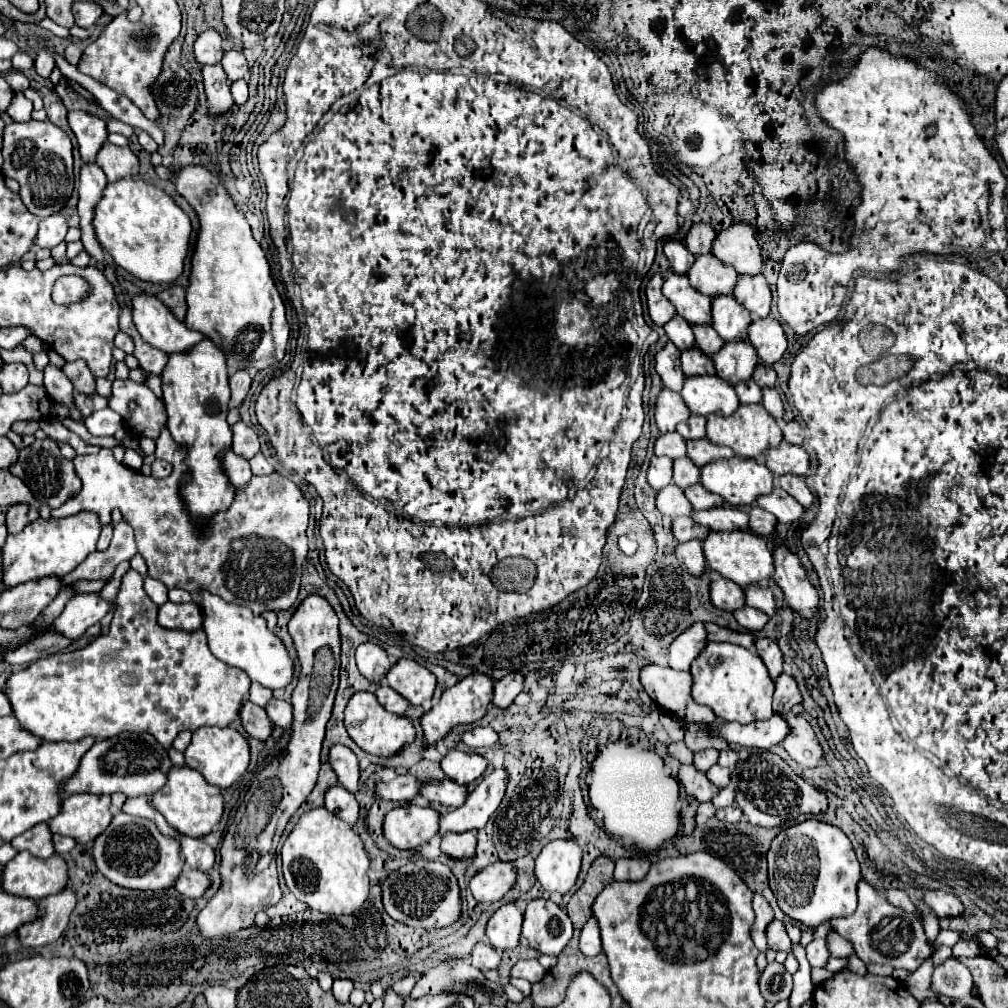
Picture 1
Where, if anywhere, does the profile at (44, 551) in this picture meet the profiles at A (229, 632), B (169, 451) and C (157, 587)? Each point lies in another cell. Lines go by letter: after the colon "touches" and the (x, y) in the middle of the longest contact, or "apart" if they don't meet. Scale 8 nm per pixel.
A: apart
B: touches (81, 512)
C: apart

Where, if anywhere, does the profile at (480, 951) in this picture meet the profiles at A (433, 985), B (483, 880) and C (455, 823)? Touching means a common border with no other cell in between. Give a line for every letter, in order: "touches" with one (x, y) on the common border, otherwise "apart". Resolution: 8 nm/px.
A: touches (478, 969)
B: apart
C: apart

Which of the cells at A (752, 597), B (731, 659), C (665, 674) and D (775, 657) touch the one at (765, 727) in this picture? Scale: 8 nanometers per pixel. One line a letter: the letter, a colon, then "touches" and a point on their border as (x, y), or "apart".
A: apart
B: touches (749, 722)
C: touches (712, 734)
D: apart

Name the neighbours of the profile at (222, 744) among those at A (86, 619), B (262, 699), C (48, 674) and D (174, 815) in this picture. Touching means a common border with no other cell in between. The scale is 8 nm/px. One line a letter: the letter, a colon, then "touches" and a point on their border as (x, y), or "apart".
A: apart
B: apart
C: touches (211, 725)
D: touches (203, 776)

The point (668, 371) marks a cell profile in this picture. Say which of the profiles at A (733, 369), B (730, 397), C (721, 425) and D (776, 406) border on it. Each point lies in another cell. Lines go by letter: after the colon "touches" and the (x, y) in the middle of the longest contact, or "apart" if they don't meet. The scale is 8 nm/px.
A: apart
B: touches (682, 383)
C: apart
D: apart

